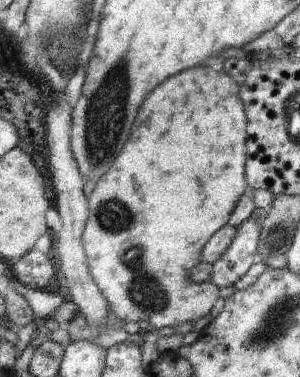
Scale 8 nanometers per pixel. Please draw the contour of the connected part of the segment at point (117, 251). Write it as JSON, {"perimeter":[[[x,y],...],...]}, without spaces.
{"perimeter":[[[209,66],[193,67],[187,71],[181,71],[169,79],[165,79],[163,83],[159,83],[141,103],[141,107],[137,109],[133,127],[129,131],[129,137],[137,137],[137,139],[127,139],[123,149],[119,151],[119,155],[113,159],[113,167],[109,167],[109,175],[105,175],[105,179],[99,179],[97,185],[93,187],[91,195],[89,195],[89,217],[87,217],[81,236],[82,248],[86,257],[86,264],[90,270],[91,277],[99,291],[107,298],[107,303],[111,305],[113,315],[116,315],[118,323],[137,321],[140,323],[149,323],[149,329],[158,330],[161,327],[174,327],[177,323],[185,321],[195,322],[196,319],[209,313],[213,303],[219,297],[218,287],[213,283],[203,282],[200,284],[191,283],[189,281],[189,271],[199,263],[199,255],[201,249],[207,240],[219,229],[227,223],[231,211],[235,207],[237,200],[246,191],[246,183],[244,180],[244,159],[246,149],[244,141],[246,138],[246,117],[239,96],[237,96],[238,87],[235,81],[222,71],[213,71]]]}

